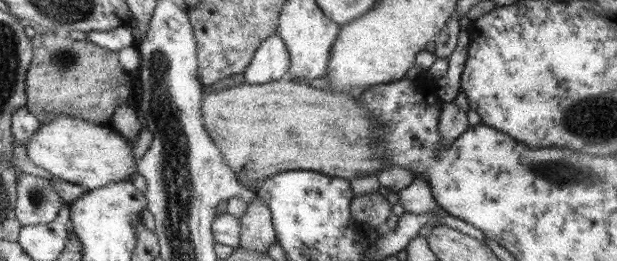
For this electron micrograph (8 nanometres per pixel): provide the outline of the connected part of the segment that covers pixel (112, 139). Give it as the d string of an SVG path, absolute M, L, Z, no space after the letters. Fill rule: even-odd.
M56 117L54 121L39 125L37 132L24 146L32 163L50 171L54 178L64 179L64 181L69 181L74 185L80 185L88 191L119 181L131 181L132 175L137 172L137 160L132 154L133 144L110 124L96 124L76 117Z

